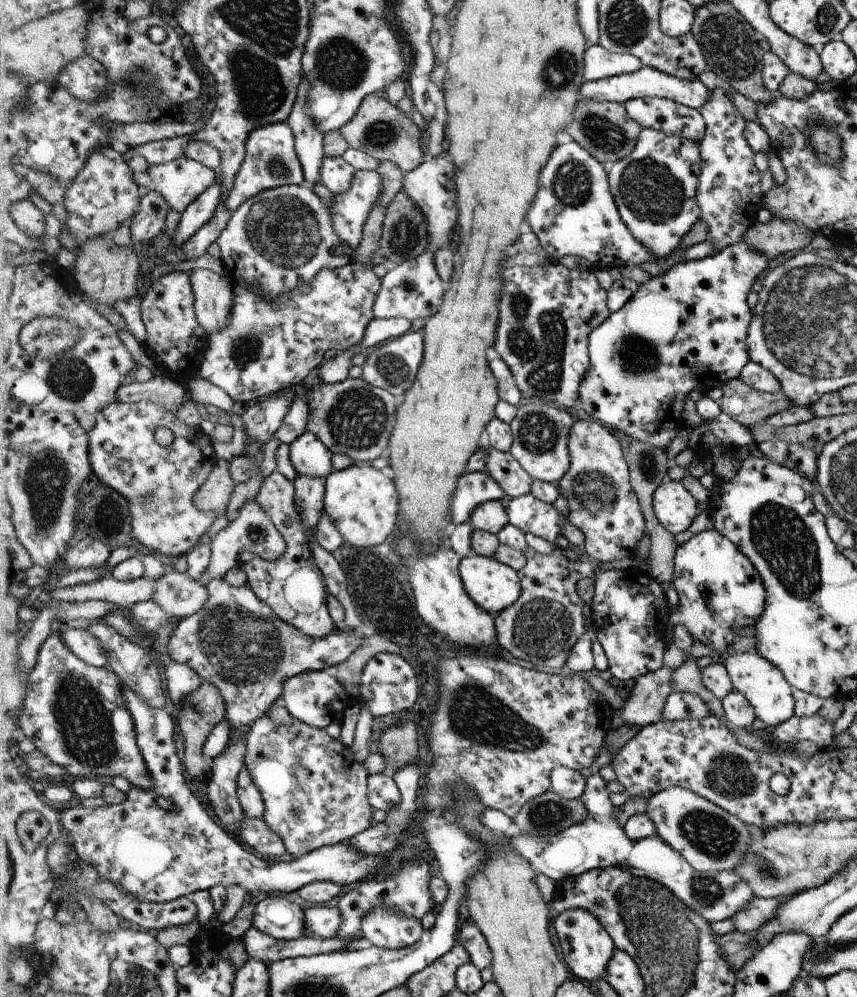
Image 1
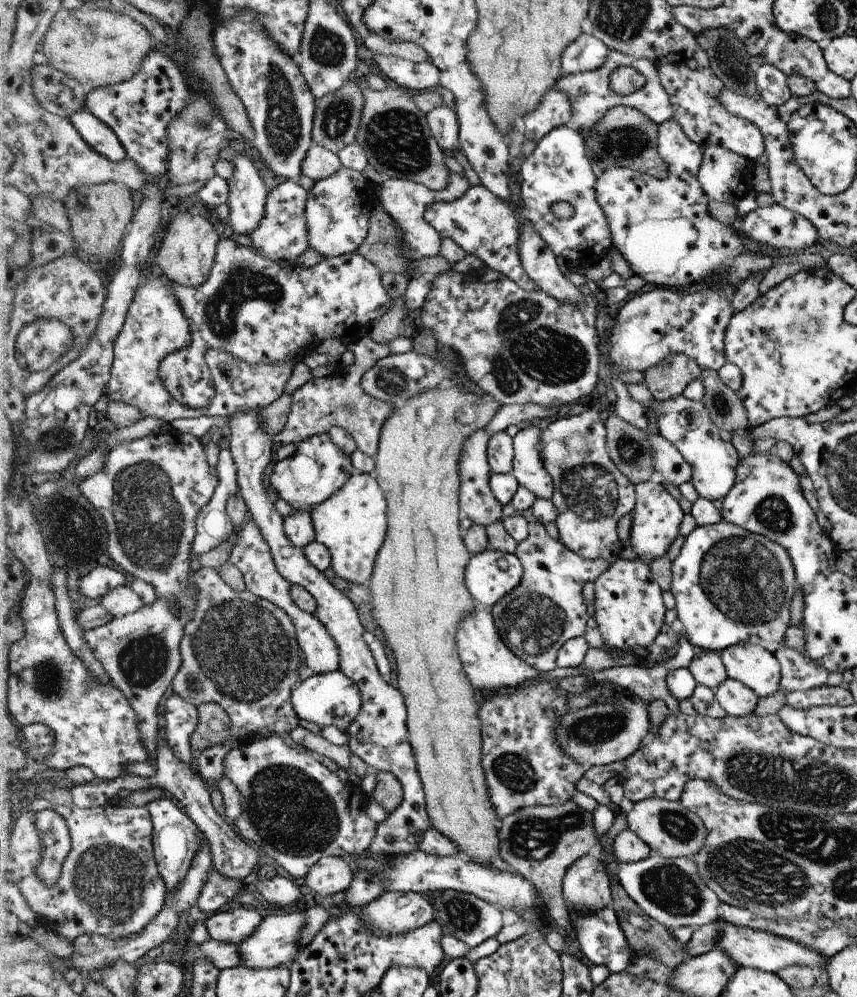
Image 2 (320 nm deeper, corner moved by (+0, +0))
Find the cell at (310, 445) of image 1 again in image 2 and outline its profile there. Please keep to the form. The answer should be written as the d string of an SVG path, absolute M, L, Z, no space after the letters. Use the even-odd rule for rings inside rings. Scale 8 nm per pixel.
M323 433L302 442L290 458L273 461L268 485L274 499L286 501L293 511L310 513L317 505L343 489L353 476L353 470L351 458L332 442L329 433Z

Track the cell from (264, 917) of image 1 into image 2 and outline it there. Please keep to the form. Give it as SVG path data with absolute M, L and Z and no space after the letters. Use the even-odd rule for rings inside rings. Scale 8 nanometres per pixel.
M241 907L214 913L206 923L214 939L223 943L239 945L252 934L263 919L255 909Z

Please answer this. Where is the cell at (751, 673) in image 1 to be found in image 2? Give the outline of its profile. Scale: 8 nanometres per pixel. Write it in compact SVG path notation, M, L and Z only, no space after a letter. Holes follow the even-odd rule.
M736 644L720 654L727 676L748 686L758 698L768 698L780 690L781 666L766 648Z

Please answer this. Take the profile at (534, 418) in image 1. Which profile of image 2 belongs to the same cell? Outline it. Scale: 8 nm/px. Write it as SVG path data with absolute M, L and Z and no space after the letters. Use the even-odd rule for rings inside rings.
M528 425L520 428L514 439L514 470L511 473L519 486L528 488L537 498L554 497L554 480L546 470L542 458L542 430Z

